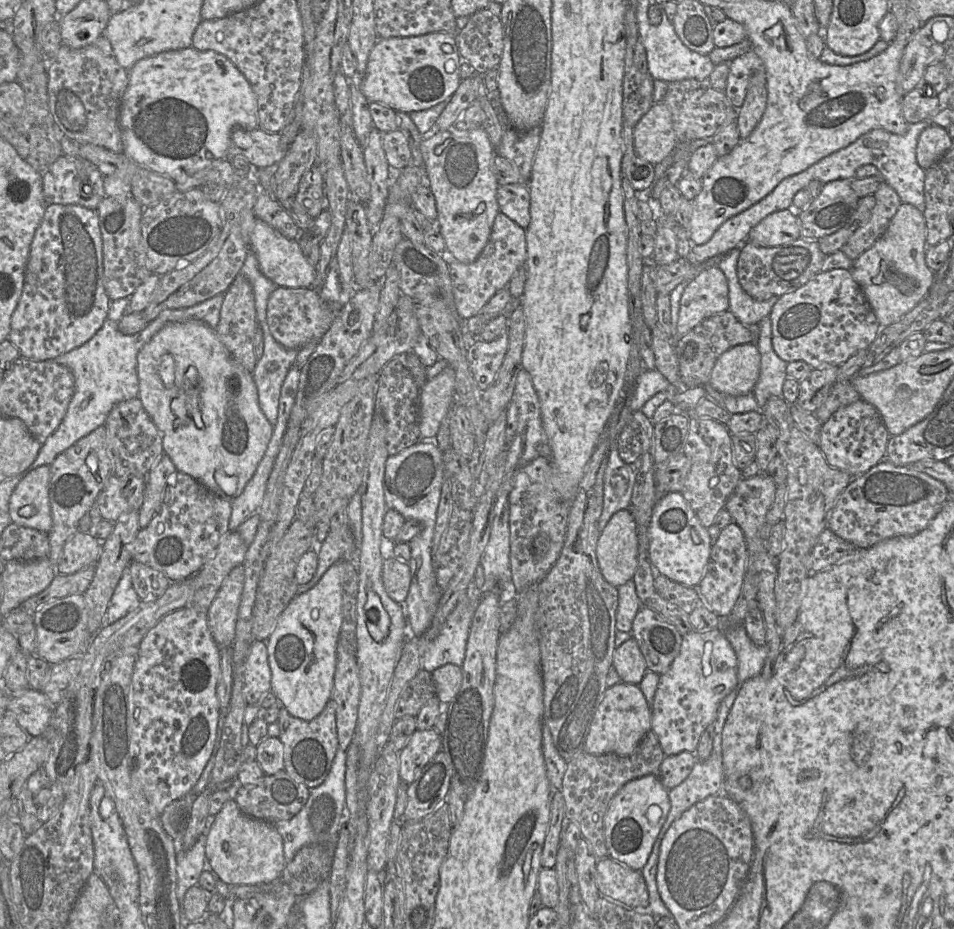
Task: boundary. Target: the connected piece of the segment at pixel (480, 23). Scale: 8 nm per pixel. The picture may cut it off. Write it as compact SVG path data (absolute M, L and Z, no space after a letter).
M488 8L477 11L469 17L467 24L458 30L456 41L461 59L473 66L476 74L484 75L489 70L496 68L502 58L504 38L500 17L493 14Z

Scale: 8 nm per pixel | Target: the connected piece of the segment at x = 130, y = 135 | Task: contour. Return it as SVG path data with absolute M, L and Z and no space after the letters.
M193 47L161 52L159 54L143 58L137 61L129 72L129 83L123 95L120 108L120 127L123 141L123 152L135 163L162 175L170 177L172 180L185 180L194 173L204 169L213 161L224 159L228 156L231 145L231 133L235 128L254 130L258 128L258 105L256 96L244 75L240 70L224 55L207 50L199 51Z

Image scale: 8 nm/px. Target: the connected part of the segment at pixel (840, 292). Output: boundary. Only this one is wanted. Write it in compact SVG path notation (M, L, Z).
M847 269L818 273L796 291L782 295L769 316L776 354L787 363L804 361L812 369L842 365L860 350L868 349L882 328Z

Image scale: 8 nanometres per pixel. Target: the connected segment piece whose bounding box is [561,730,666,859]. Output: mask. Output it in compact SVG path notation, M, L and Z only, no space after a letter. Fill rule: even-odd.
M650 730L630 755L620 756L614 753L592 755L582 752L568 761L561 788L566 804L563 831L569 822L576 822L592 853L598 859L608 857L604 817L611 800L629 781L649 774L658 774L665 757L657 735Z

